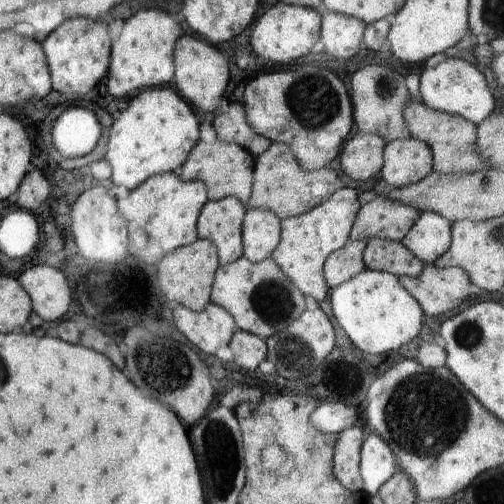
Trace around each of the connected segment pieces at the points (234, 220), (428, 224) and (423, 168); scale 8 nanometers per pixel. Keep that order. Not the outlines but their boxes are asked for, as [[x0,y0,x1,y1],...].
[[198,197,247,265],[401,212,450,265],[380,136,433,188]]

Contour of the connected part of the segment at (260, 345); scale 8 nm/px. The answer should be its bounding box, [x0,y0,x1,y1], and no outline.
[229,329,267,370]

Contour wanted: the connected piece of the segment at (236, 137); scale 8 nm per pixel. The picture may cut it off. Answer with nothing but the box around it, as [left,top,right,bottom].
[212,103,271,159]

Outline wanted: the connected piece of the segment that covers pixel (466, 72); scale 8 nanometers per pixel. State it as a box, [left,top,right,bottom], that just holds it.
[420,58,494,126]

